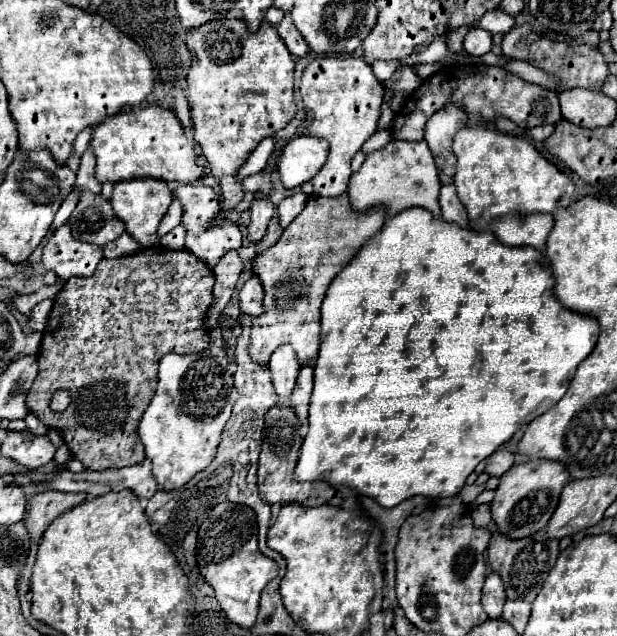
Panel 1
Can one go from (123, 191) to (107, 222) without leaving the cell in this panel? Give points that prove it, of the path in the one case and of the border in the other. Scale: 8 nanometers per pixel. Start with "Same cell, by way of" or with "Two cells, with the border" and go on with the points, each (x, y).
Two cells, with the border (109, 200), (115, 215), (126, 225), (125, 231)

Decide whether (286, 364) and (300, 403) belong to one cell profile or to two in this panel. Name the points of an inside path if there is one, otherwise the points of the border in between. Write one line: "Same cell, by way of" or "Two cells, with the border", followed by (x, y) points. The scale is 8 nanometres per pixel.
Two cells, with the border (289, 397), (293, 394), (296, 385), (296, 380), (298, 377), (298, 372), (301, 368), (301, 365)

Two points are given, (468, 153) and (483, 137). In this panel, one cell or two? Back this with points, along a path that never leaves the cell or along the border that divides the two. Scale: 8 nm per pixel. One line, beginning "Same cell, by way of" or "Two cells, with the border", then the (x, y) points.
Same cell, by way of (477, 146)

